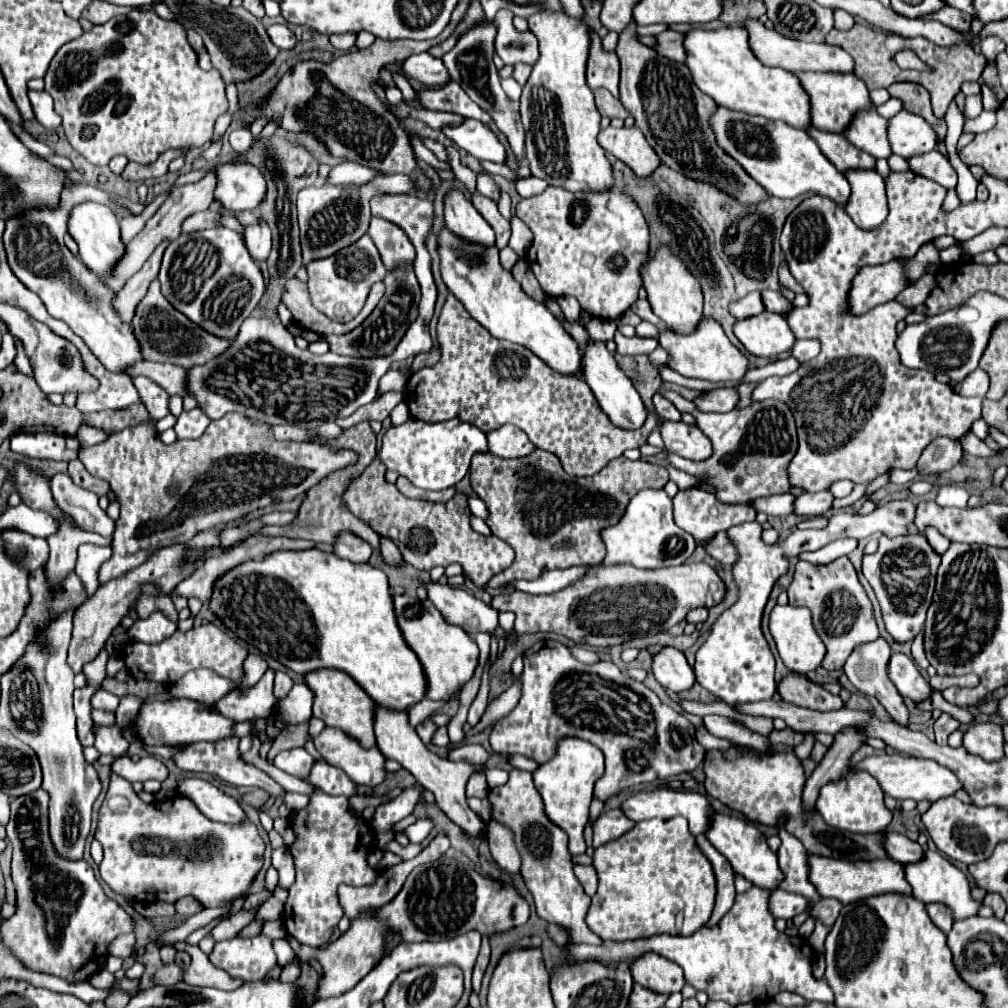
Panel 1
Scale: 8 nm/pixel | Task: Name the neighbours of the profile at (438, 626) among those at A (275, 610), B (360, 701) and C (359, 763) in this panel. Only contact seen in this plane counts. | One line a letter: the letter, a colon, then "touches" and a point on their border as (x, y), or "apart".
A: touches (407, 645)
B: apart
C: apart

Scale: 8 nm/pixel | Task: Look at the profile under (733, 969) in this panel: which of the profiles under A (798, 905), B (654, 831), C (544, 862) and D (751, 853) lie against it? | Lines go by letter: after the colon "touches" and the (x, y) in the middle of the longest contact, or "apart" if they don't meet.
A: touches (769, 907)
B: touches (654, 935)
C: touches (586, 944)
D: touches (763, 886)

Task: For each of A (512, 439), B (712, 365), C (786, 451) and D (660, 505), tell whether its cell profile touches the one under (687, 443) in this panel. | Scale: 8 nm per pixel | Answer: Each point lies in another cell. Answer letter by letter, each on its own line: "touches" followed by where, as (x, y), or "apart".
A: apart
B: apart
C: touches (692, 460)
D: apart

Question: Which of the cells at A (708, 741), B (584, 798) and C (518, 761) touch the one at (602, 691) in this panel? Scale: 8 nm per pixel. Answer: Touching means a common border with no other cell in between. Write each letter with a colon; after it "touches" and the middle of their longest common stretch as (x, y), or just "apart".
A: touches (698, 741)
B: touches (581, 740)
C: touches (526, 757)

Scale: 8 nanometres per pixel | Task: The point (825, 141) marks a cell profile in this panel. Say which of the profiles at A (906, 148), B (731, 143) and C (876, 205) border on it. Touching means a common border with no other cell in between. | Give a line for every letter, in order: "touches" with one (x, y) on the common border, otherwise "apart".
A: apart
B: touches (822, 152)
C: touches (858, 168)

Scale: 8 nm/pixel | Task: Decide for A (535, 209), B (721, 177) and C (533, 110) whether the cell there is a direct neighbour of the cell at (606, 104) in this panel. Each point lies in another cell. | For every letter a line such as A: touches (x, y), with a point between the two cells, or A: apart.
A: apart
B: touches (624, 106)
C: touches (595, 104)

